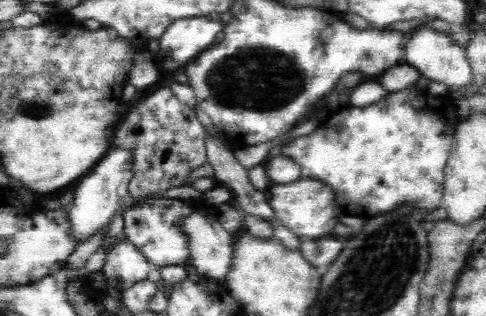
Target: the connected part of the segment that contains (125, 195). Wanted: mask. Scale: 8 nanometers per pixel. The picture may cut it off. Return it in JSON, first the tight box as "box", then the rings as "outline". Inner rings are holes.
{"box":[69,148,134,243],"outline":[[[122,148],[109,150],[92,169],[92,174],[73,186],[74,206],[69,211],[70,223],[72,223],[72,235],[81,243],[90,238],[99,228],[102,228],[111,220],[112,215],[121,207],[133,202],[132,195],[128,191],[130,178],[133,176],[132,162],[134,157],[132,151]]]}

